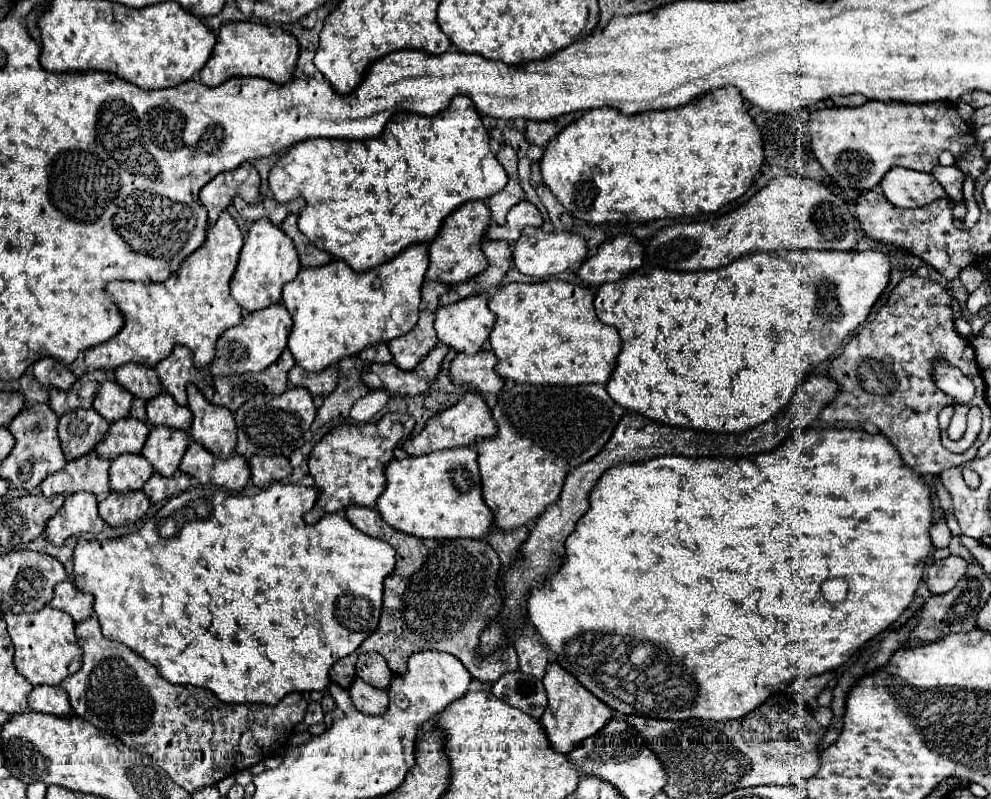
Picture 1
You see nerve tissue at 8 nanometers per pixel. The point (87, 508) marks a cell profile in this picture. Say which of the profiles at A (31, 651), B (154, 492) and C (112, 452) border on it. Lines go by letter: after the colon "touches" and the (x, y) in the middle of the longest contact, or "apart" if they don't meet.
A: apart
B: apart
C: apart

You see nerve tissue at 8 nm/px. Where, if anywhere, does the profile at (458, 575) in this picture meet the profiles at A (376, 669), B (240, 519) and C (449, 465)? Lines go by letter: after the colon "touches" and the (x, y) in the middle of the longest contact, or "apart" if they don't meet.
A: touches (380, 655)
B: touches (383, 586)
C: touches (419, 537)

